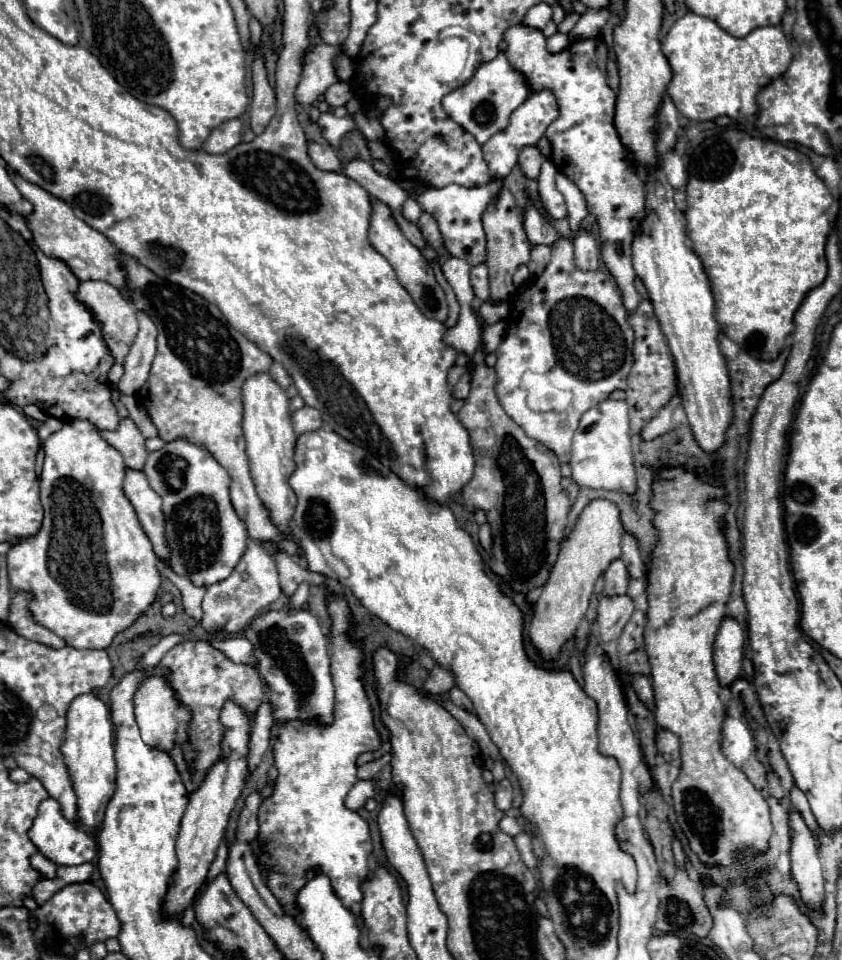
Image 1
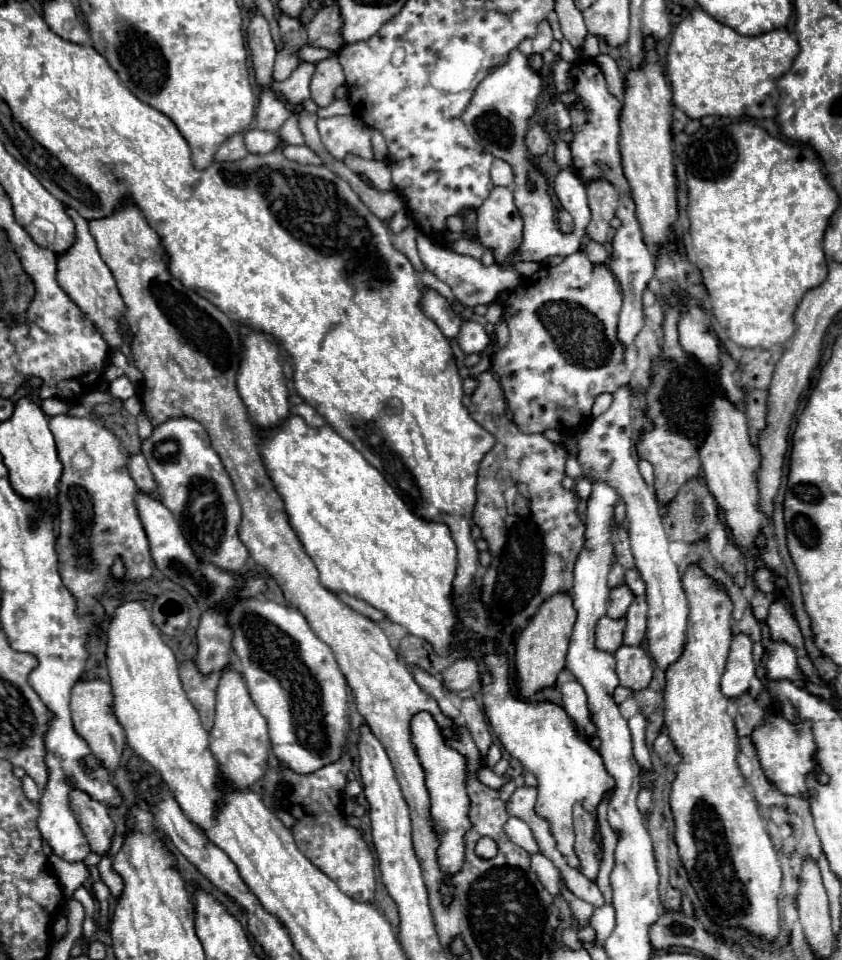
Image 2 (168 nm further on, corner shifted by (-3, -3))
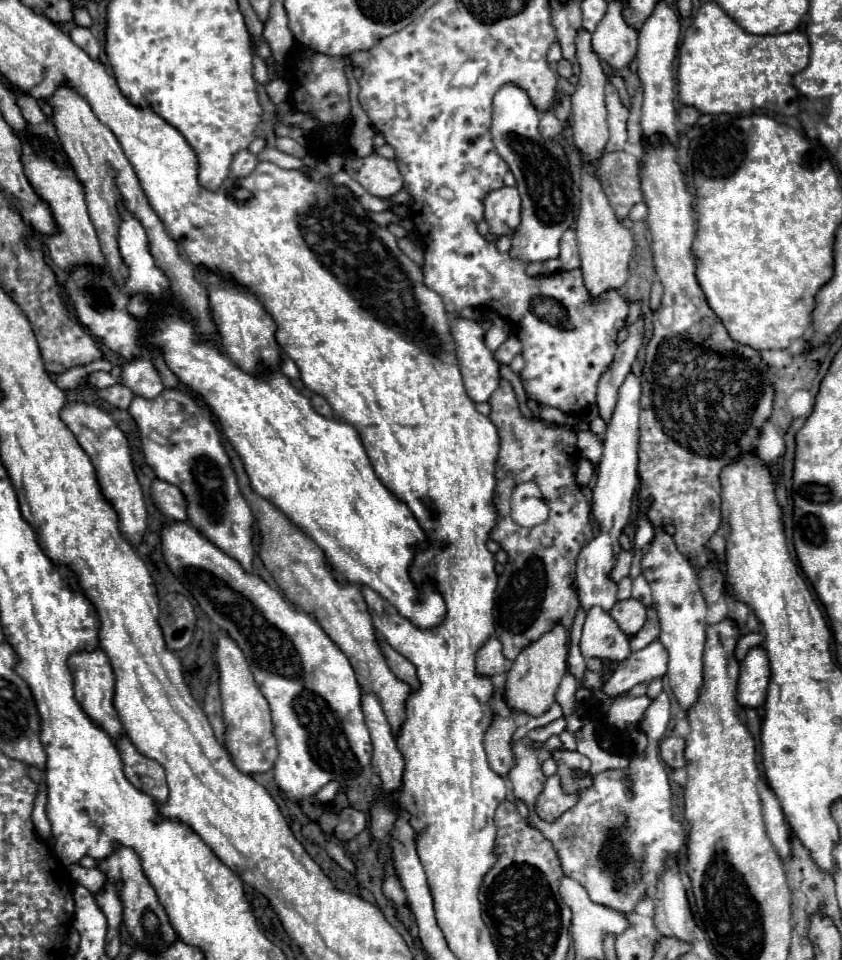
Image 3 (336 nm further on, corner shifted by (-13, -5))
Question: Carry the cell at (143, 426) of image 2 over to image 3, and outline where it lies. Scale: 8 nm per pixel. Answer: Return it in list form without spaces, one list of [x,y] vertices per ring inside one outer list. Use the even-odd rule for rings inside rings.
[[[146,357],[134,359],[122,367],[122,383],[144,399],[156,399],[164,391],[164,385],[152,361],[148,361]]]

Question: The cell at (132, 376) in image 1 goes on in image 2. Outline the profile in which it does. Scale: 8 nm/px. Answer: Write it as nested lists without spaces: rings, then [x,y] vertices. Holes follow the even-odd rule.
[[[124,375],[124,377],[120,377],[120,379],[116,379],[116,381],[112,381],[108,385],[108,395],[116,397],[120,401],[126,401],[126,399],[130,399],[130,397],[136,395],[136,385]]]

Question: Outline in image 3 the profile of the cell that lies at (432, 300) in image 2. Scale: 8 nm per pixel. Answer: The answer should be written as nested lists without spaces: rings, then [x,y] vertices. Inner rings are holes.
[[[452,315],[450,331],[452,331],[454,343],[456,343],[456,355],[458,355],[460,373],[464,377],[464,387],[466,387],[470,399],[476,401],[476,403],[488,401],[490,395],[494,393],[494,389],[498,387],[498,381],[500,381],[500,373],[498,373],[500,363],[494,361],[492,351],[486,349],[486,345],[484,345],[484,329],[482,329],[482,325],[476,323],[476,321]]]

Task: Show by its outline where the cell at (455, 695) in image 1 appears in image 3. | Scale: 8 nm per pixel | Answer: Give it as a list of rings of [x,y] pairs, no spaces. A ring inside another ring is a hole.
[[[494,715],[488,731],[484,733],[484,749],[488,755],[488,765],[492,767],[492,771],[496,771],[502,777],[506,777],[506,773],[514,765],[512,745],[510,745],[510,737],[514,729],[516,723],[512,717]]]

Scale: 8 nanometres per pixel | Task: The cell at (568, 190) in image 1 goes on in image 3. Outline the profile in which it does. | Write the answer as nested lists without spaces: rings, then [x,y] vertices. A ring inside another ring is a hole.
[[[506,83],[498,89],[492,105],[490,133],[498,155],[508,163],[510,171],[518,181],[518,191],[522,197],[522,221],[512,235],[510,255],[526,263],[542,263],[548,259],[556,259],[562,233],[574,225],[570,189],[572,179],[566,153],[558,141],[548,141],[538,133],[538,123],[540,111],[534,107],[530,95],[522,87]]]

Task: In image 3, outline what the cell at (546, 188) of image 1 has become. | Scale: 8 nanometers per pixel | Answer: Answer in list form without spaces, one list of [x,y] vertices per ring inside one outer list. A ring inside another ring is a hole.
[[[568,229],[560,239],[560,261],[562,261],[562,269],[566,269],[566,271],[580,267],[576,231],[572,231],[572,229]]]

